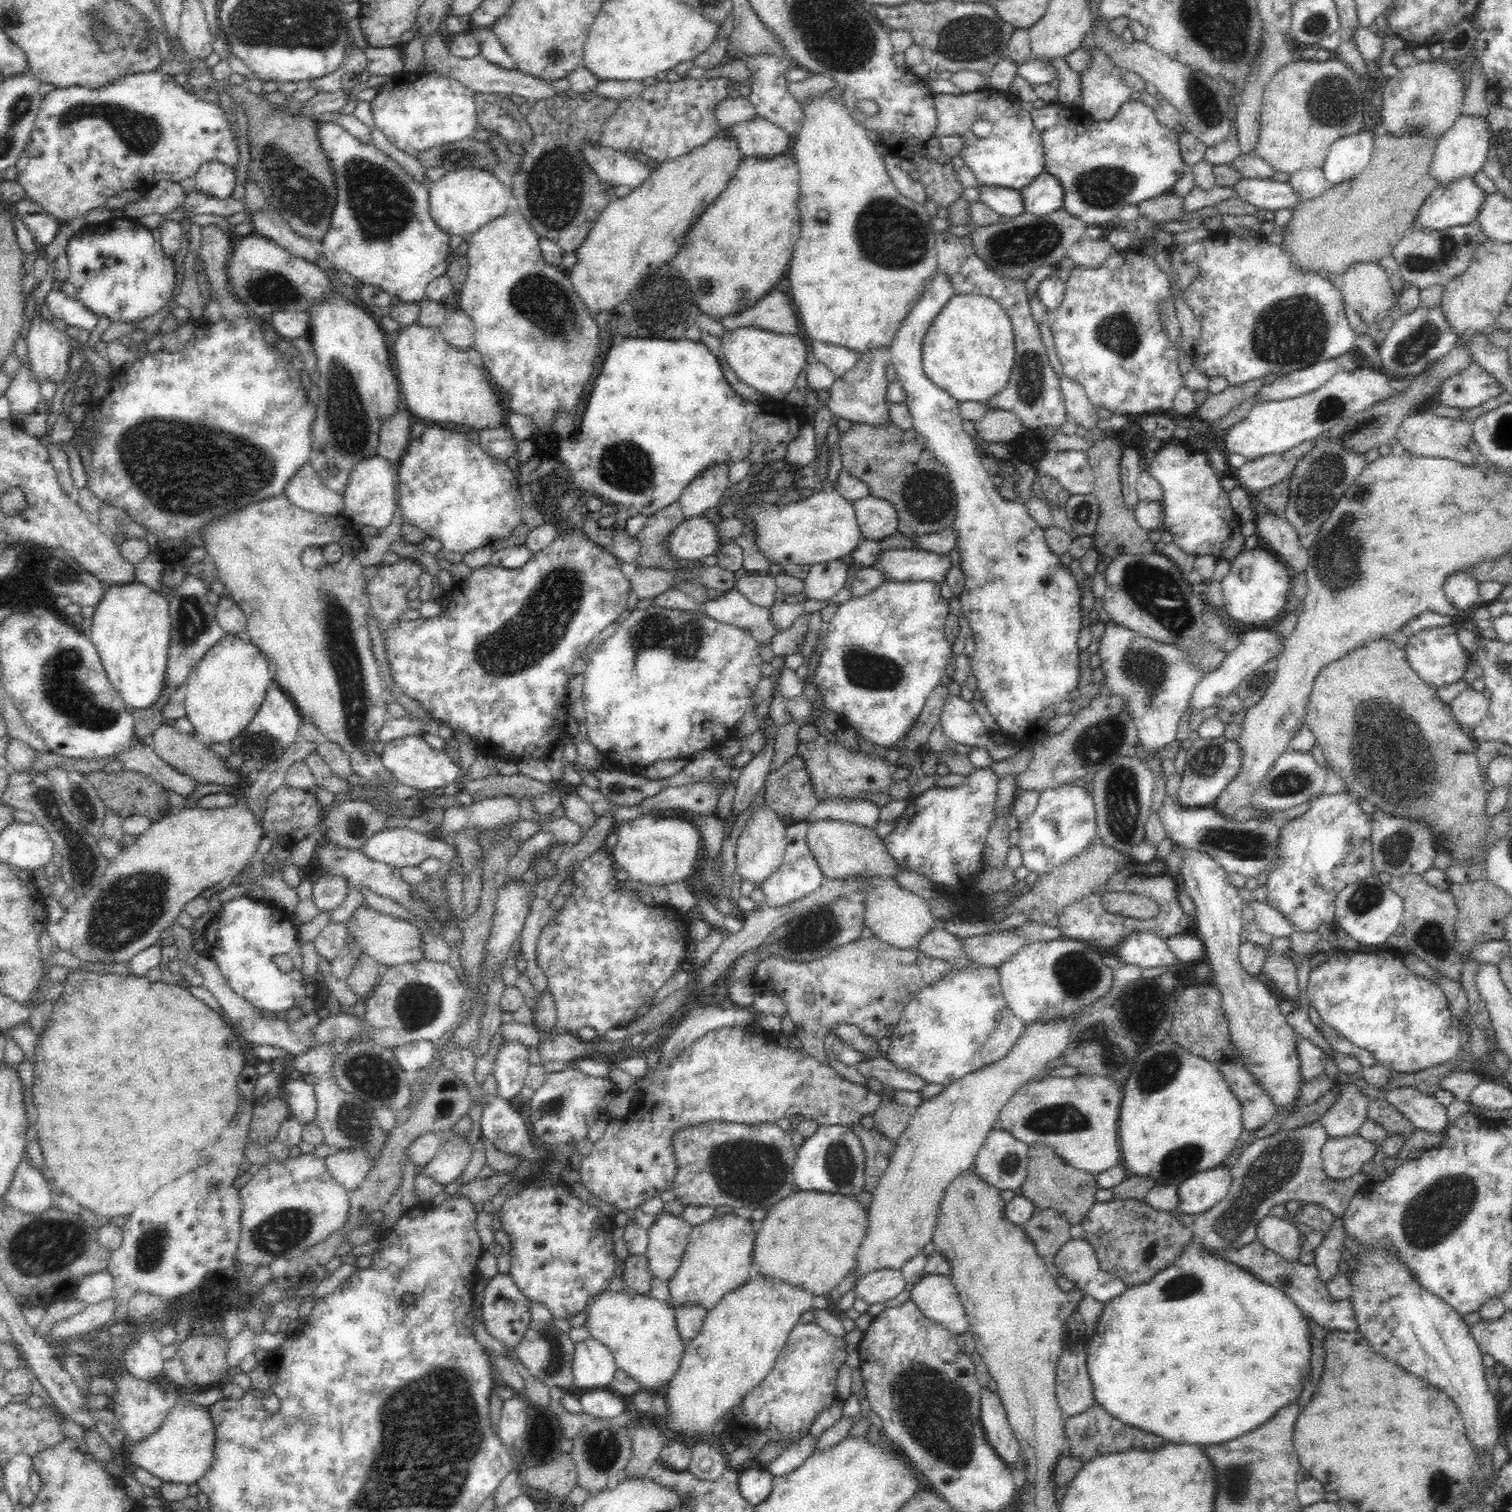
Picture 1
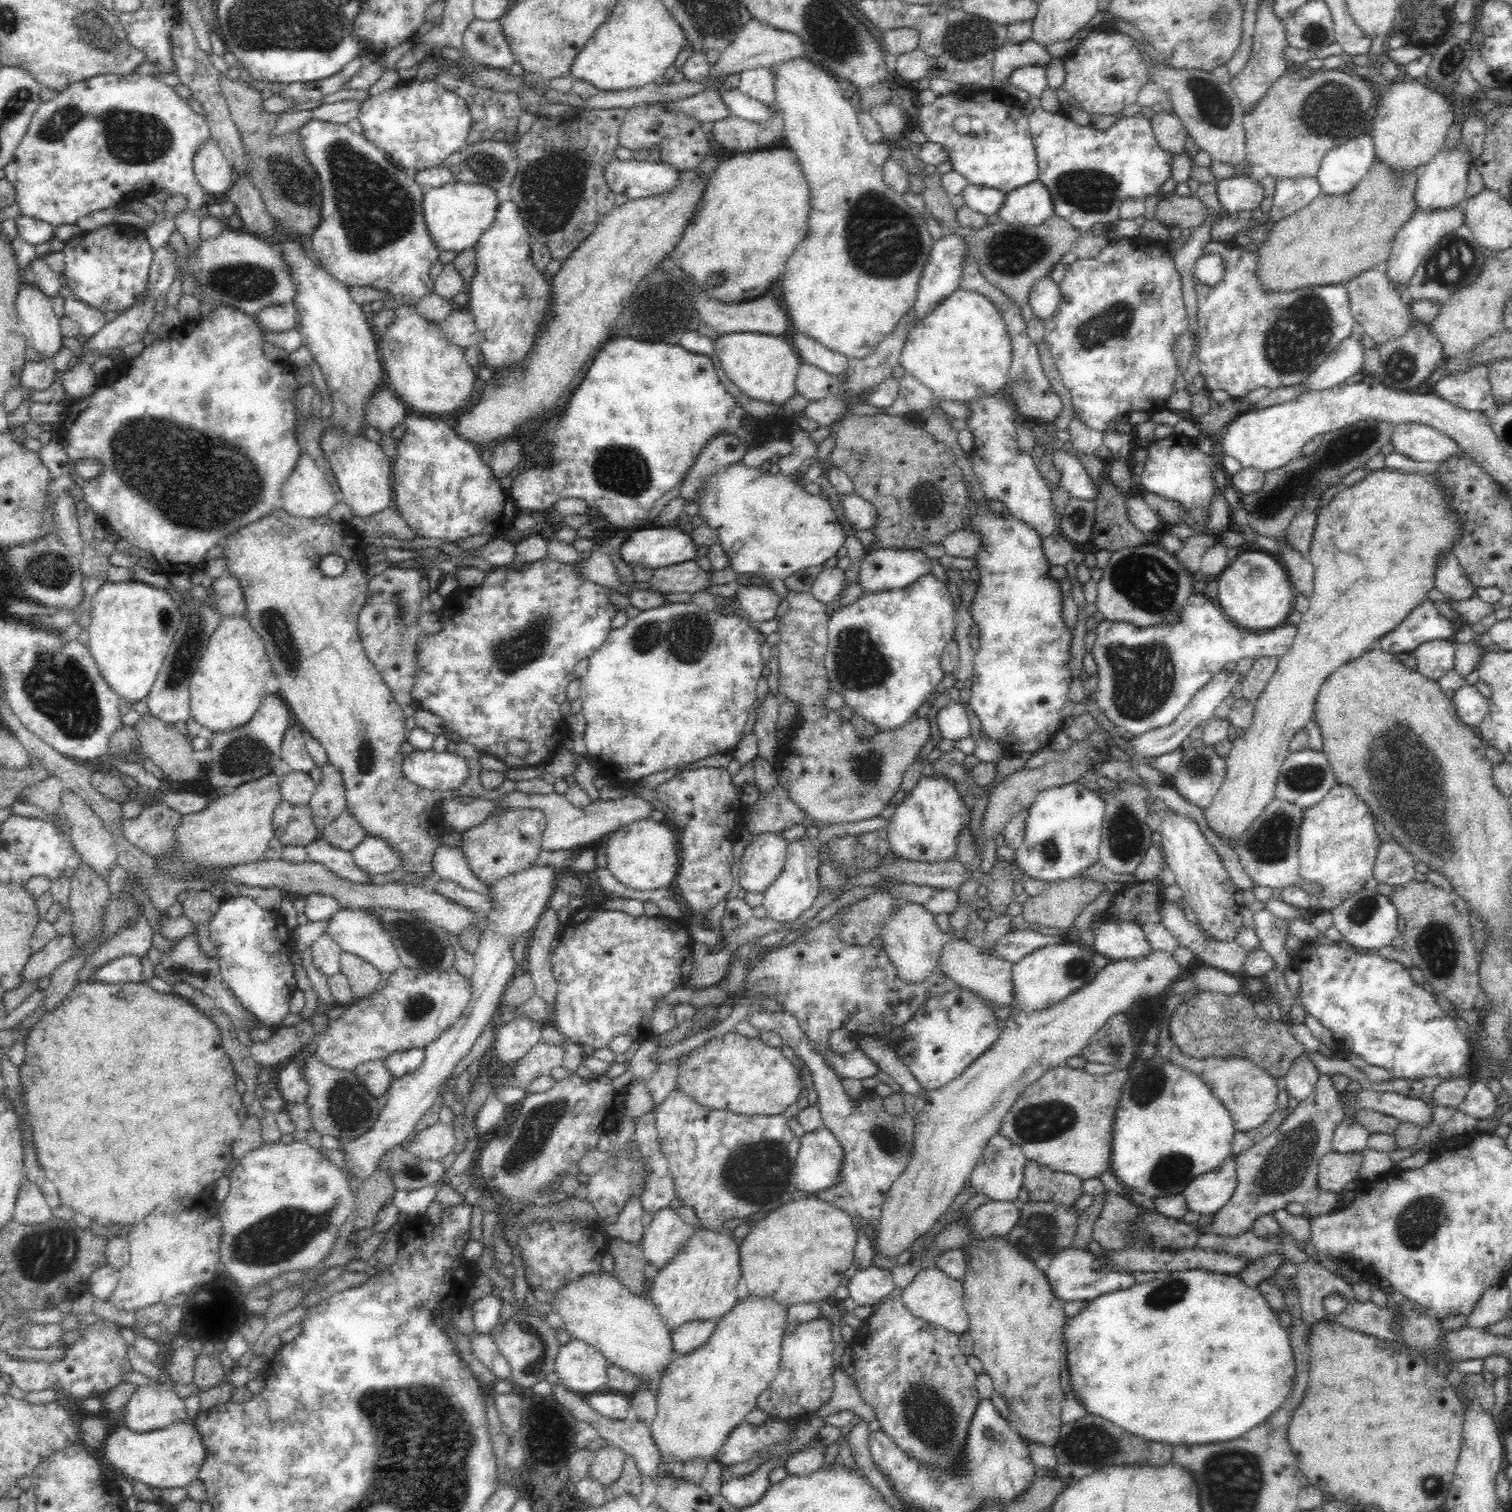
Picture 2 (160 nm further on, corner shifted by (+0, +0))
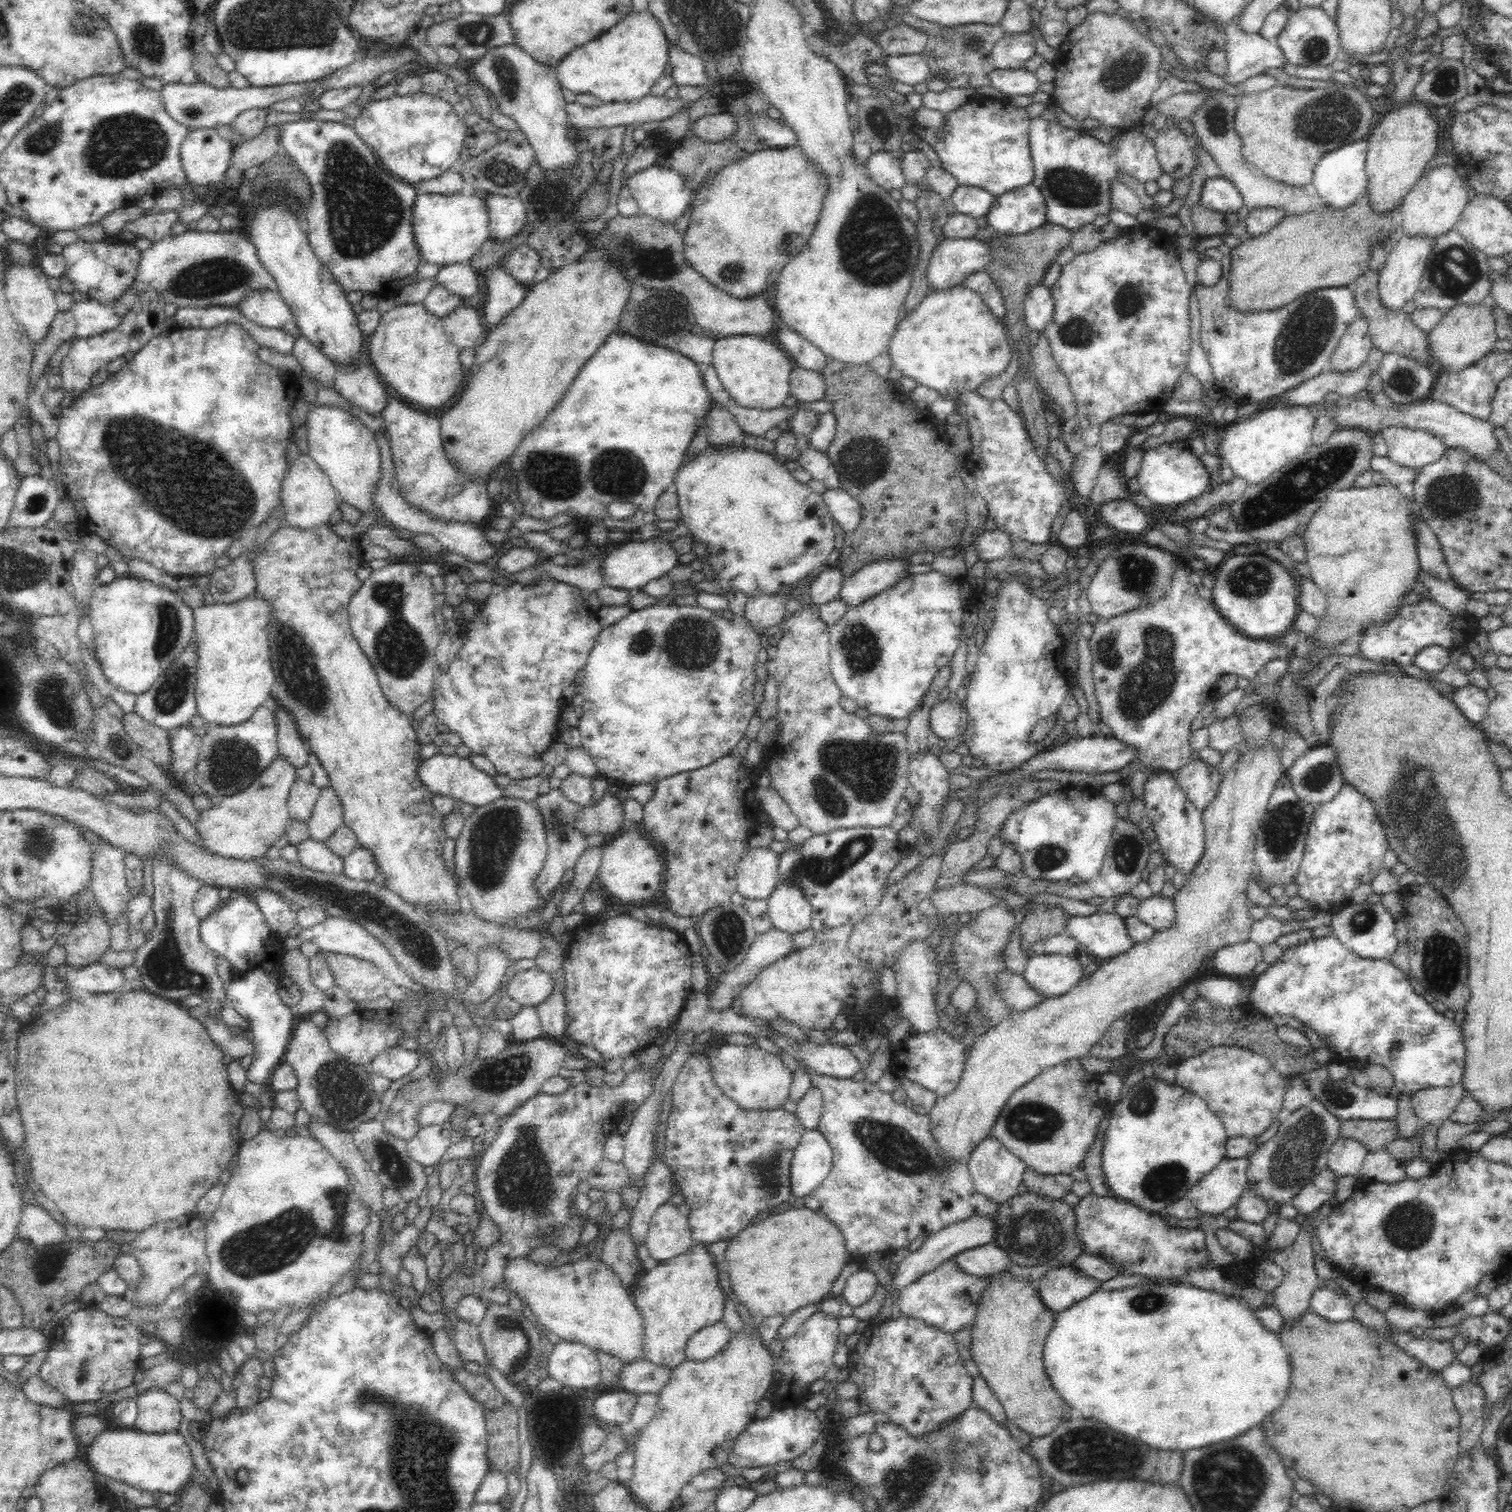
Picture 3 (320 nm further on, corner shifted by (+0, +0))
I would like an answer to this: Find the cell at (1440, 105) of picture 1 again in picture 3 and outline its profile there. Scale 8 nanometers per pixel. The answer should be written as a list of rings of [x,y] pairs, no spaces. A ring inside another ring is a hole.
[[[1413,100],[1402,108],[1394,108],[1386,112],[1380,124],[1372,126],[1366,139],[1368,152],[1365,172],[1368,175],[1368,184],[1365,192],[1368,195],[1370,209],[1381,215],[1396,207],[1400,208],[1403,198],[1415,187],[1416,181],[1423,175],[1426,164],[1432,160],[1436,152],[1436,140],[1438,140],[1437,118],[1433,116],[1433,109],[1430,106]]]

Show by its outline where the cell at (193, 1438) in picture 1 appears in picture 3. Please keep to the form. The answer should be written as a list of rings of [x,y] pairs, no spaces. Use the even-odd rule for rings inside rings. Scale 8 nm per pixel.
[[[136,1428],[106,1429],[88,1444],[84,1456],[96,1476],[102,1475],[132,1488],[161,1494],[179,1494],[190,1482],[190,1474],[195,1466],[188,1444],[177,1430],[154,1434]]]

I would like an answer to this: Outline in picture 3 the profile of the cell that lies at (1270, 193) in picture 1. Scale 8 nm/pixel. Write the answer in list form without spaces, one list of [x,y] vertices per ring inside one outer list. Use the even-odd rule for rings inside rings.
[[[1224,177],[1206,179],[1202,185],[1200,205],[1216,212],[1236,213],[1244,205],[1240,191]]]

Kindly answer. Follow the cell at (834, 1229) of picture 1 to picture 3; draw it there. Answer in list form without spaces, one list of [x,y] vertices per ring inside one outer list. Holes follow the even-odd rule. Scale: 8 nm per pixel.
[[[793,1206],[786,1212],[770,1214],[766,1219],[749,1224],[729,1239],[724,1254],[733,1296],[758,1320],[771,1316],[786,1317],[802,1306],[820,1302],[831,1291],[834,1280],[850,1258],[844,1249],[844,1235],[828,1217],[806,1207]]]

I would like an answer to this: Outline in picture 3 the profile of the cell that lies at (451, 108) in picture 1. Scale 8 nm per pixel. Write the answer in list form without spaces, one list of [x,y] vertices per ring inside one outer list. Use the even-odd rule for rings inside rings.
[[[416,92],[404,98],[395,95],[391,98],[370,100],[355,118],[353,129],[364,144],[372,150],[384,170],[400,181],[414,186],[457,168],[459,155],[464,146],[464,123],[452,111],[452,105],[438,96],[431,96],[424,92]]]

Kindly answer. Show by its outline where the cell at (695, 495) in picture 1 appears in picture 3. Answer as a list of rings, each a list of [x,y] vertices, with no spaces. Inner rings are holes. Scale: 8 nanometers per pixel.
[[[712,402],[712,408],[706,410],[704,416],[707,441],[712,448],[740,448],[743,446],[743,430],[737,423],[735,416],[725,409],[723,404]]]

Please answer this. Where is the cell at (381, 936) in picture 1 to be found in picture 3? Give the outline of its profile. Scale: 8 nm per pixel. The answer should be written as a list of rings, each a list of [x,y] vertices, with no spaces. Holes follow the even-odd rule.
[[[327,916],[324,922],[311,926],[307,929],[302,929],[296,938],[298,943],[302,943],[305,940],[308,942],[314,942],[318,946],[320,951],[333,952],[341,955],[357,956],[362,960],[369,960],[373,962],[382,970],[384,975],[389,981],[397,986],[406,986],[406,988],[414,988],[414,990],[420,990],[416,988],[416,983],[411,980],[406,973],[400,968],[400,965],[396,962],[396,959],[390,955],[388,949],[376,940],[375,936],[372,936],[366,929],[362,928],[362,925],[352,920],[346,920],[344,918],[336,918],[335,916]]]

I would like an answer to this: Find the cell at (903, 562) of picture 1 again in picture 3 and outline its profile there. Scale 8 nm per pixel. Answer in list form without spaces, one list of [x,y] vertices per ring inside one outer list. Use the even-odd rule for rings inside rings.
[[[904,559],[880,560],[860,568],[852,576],[844,577],[838,597],[844,601],[846,610],[862,604],[897,581],[905,578],[908,562]]]

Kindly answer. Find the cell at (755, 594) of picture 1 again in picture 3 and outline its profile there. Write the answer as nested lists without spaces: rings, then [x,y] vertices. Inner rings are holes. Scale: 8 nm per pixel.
[[[782,593],[749,596],[745,601],[745,617],[756,628],[775,630],[785,619],[788,597]]]

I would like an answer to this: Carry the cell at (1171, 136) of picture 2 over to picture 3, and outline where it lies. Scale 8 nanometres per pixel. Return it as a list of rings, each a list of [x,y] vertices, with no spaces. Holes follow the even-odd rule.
[[[1171,122],[1167,129],[1157,131],[1154,143],[1155,149],[1157,150],[1157,160],[1164,173],[1170,175],[1174,179],[1174,182],[1182,180],[1184,177],[1191,178],[1193,171],[1198,168],[1196,166],[1197,157],[1192,149],[1193,144],[1189,142],[1188,138],[1180,129],[1173,127]]]

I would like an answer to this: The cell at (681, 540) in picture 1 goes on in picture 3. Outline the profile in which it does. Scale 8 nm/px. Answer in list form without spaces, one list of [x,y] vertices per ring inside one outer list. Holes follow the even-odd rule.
[[[644,540],[644,542],[629,542],[612,550],[603,560],[603,587],[618,588],[630,592],[643,590],[648,582],[667,576],[672,568],[676,568],[679,555],[668,542],[662,540]]]

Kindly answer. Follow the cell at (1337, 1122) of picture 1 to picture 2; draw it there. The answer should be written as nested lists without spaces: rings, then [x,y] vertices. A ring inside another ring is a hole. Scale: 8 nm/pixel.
[[[1346,1116],[1334,1133],[1331,1150],[1336,1153],[1362,1152],[1367,1147],[1369,1134],[1354,1118]]]

